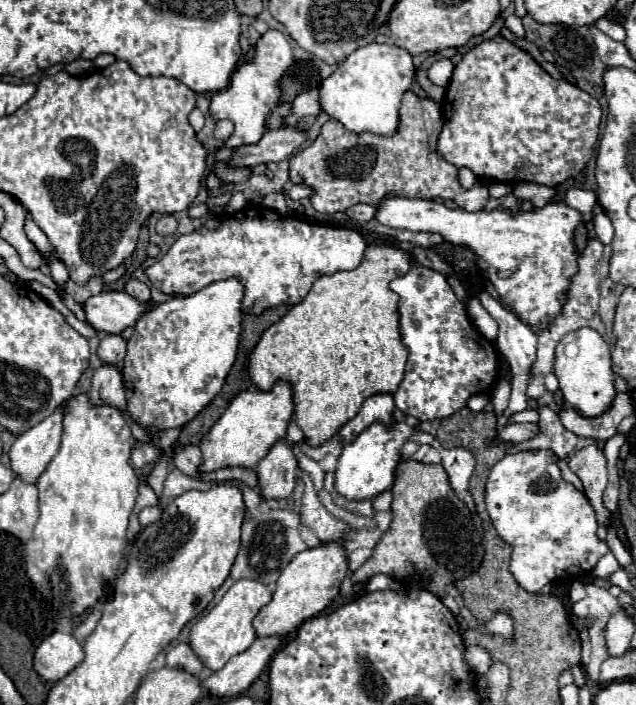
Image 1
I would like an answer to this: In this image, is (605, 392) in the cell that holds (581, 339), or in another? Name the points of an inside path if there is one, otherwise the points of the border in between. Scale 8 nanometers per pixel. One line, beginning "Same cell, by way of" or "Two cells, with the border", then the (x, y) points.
Same cell, by way of (599, 366)

